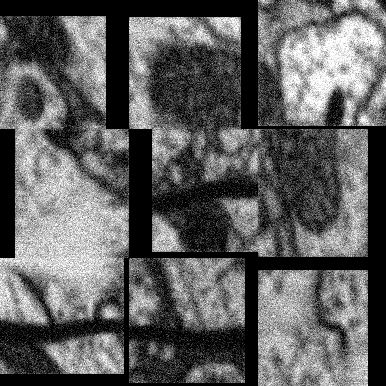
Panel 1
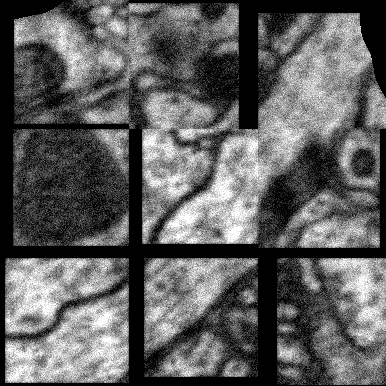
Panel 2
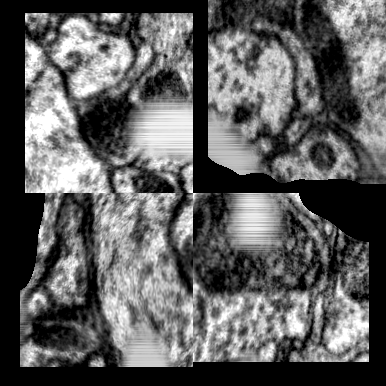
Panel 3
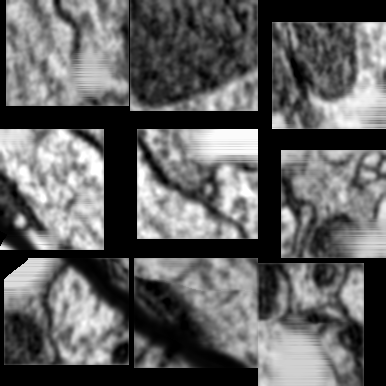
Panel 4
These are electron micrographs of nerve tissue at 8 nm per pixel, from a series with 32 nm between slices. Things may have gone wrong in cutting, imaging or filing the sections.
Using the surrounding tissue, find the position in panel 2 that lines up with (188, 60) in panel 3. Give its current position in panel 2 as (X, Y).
(130, 37)

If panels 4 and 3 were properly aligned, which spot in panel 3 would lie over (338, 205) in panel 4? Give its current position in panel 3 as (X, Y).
(174, 59)

